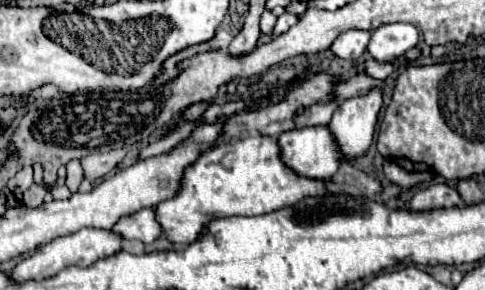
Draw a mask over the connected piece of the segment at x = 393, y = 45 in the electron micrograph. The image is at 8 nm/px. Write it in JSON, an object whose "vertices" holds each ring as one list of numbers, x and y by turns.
{"vertices":[[393,23,381,25,371,33,371,41,367,45,367,53,371,59,381,63,391,63,403,57,409,49,413,49,419,41,419,31,411,23]]}

